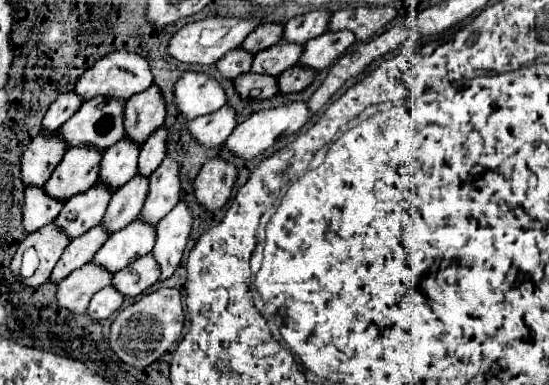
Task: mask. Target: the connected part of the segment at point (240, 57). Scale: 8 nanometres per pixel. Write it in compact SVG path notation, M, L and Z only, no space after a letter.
M240 47L234 51L228 51L218 63L216 63L216 67L218 67L218 71L220 73L224 73L226 77L230 77L230 79L234 79L234 77L238 77L240 73L246 73L246 71L250 71L250 65L252 65L252 53L244 53Z

